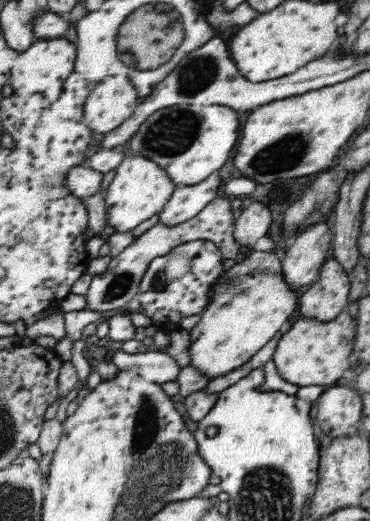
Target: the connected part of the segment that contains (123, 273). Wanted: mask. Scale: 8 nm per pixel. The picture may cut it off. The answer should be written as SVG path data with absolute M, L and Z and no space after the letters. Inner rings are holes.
M221 195L221 199L215 199L213 203L205 206L195 217L178 223L177 225L167 226L158 222L153 227L145 231L141 236L133 241L128 247L121 251L117 256L111 259L108 269L105 273L92 276L91 285L88 293L85 295L87 299L87 308L84 314L87 318L99 318L101 315L110 311L120 311L139 294L140 283L151 264L156 258L159 258L171 250L175 250L177 246L185 243L195 243L197 239L207 241L207 243L215 243L223 258L235 259L241 244L235 240L233 236L233 225L235 217L233 217L233 209L231 209L232 197Z

